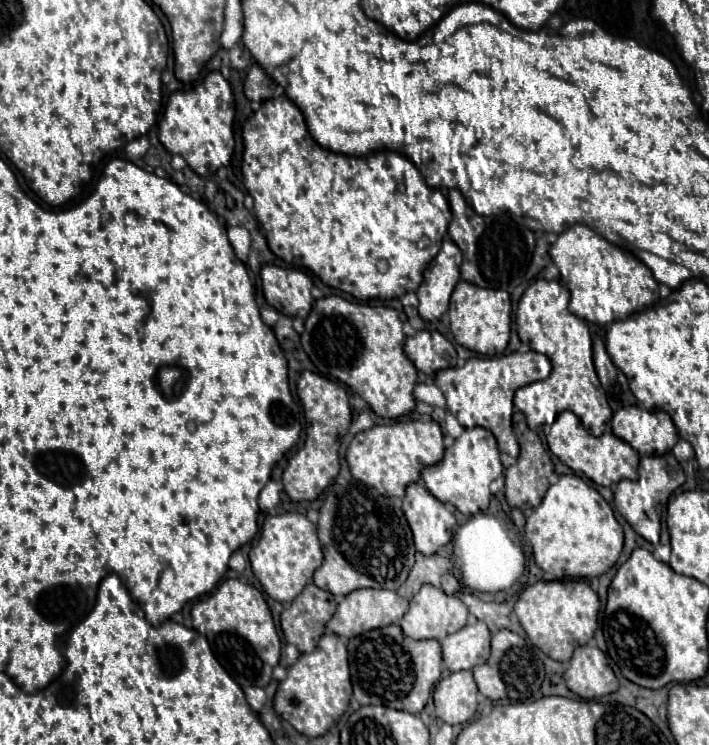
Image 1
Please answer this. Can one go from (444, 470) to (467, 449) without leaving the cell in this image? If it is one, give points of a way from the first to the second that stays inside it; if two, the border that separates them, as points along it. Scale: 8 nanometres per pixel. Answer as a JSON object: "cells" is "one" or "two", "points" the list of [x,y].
{"cells":"one","points":[[455,470]]}

